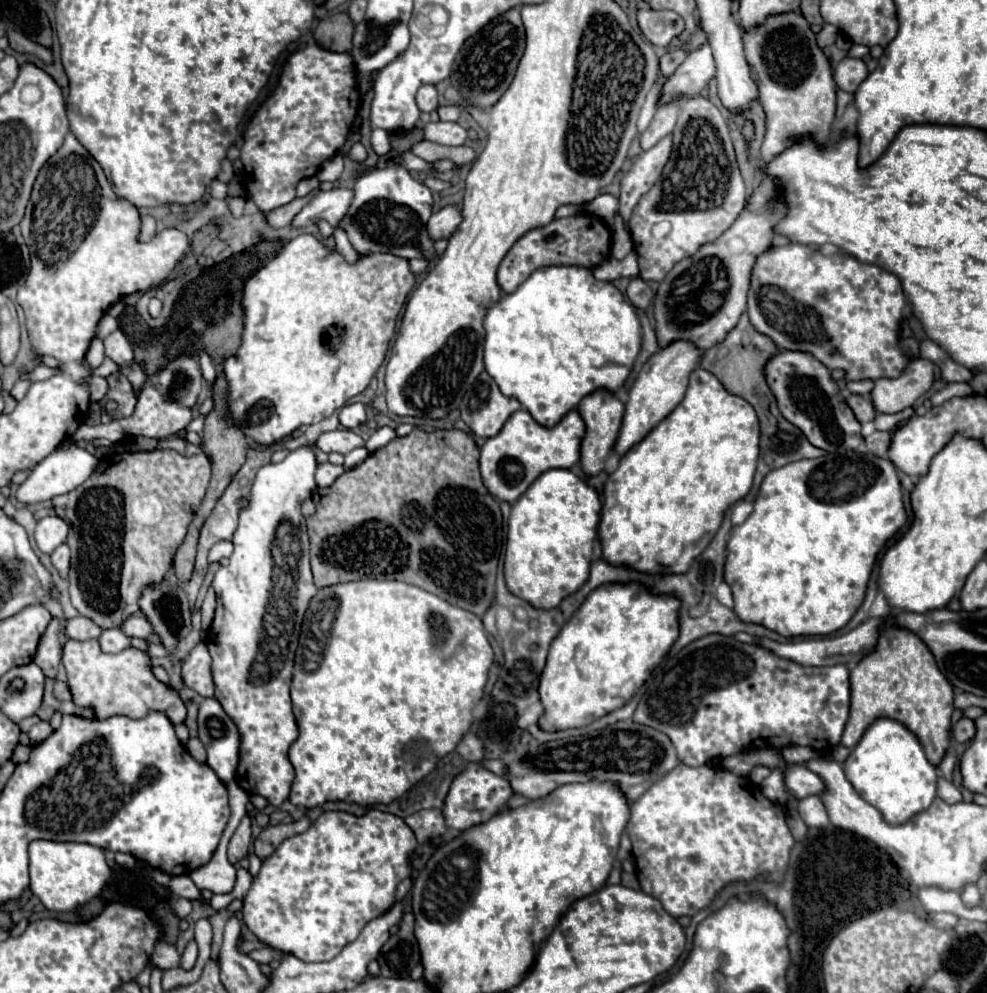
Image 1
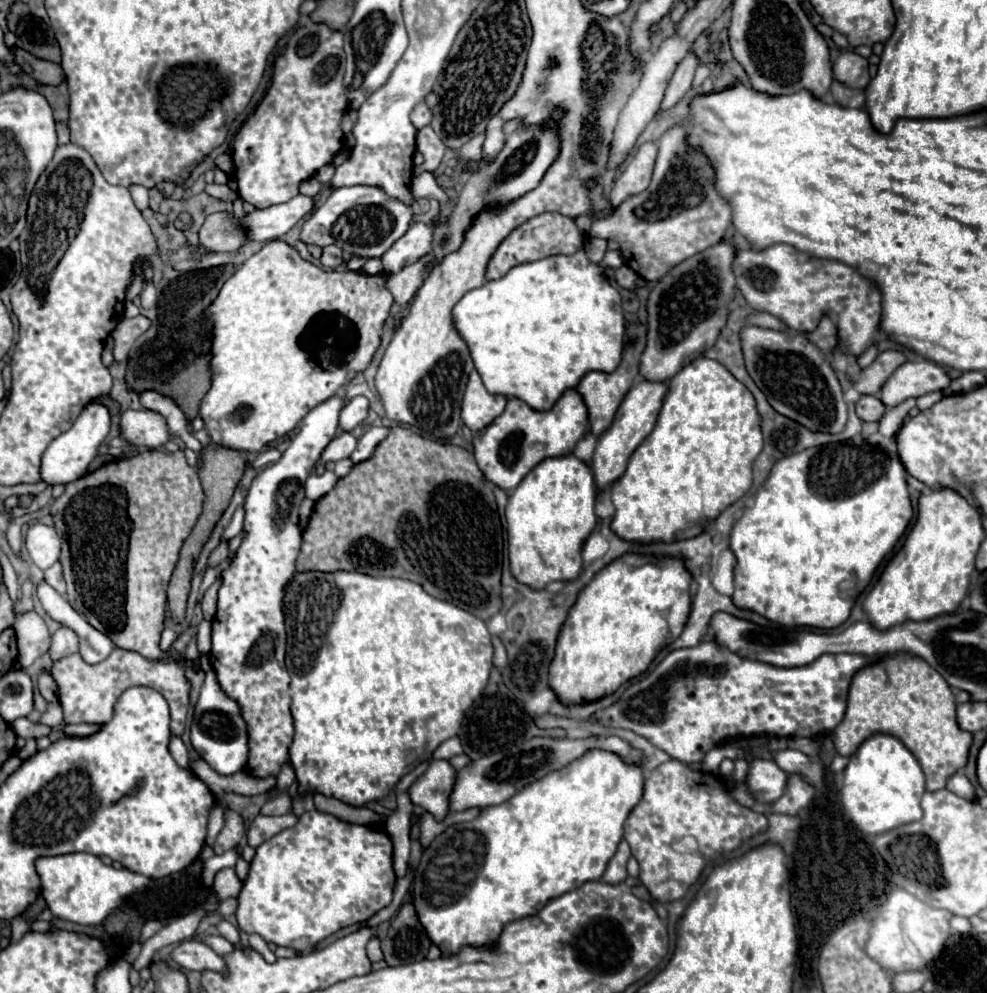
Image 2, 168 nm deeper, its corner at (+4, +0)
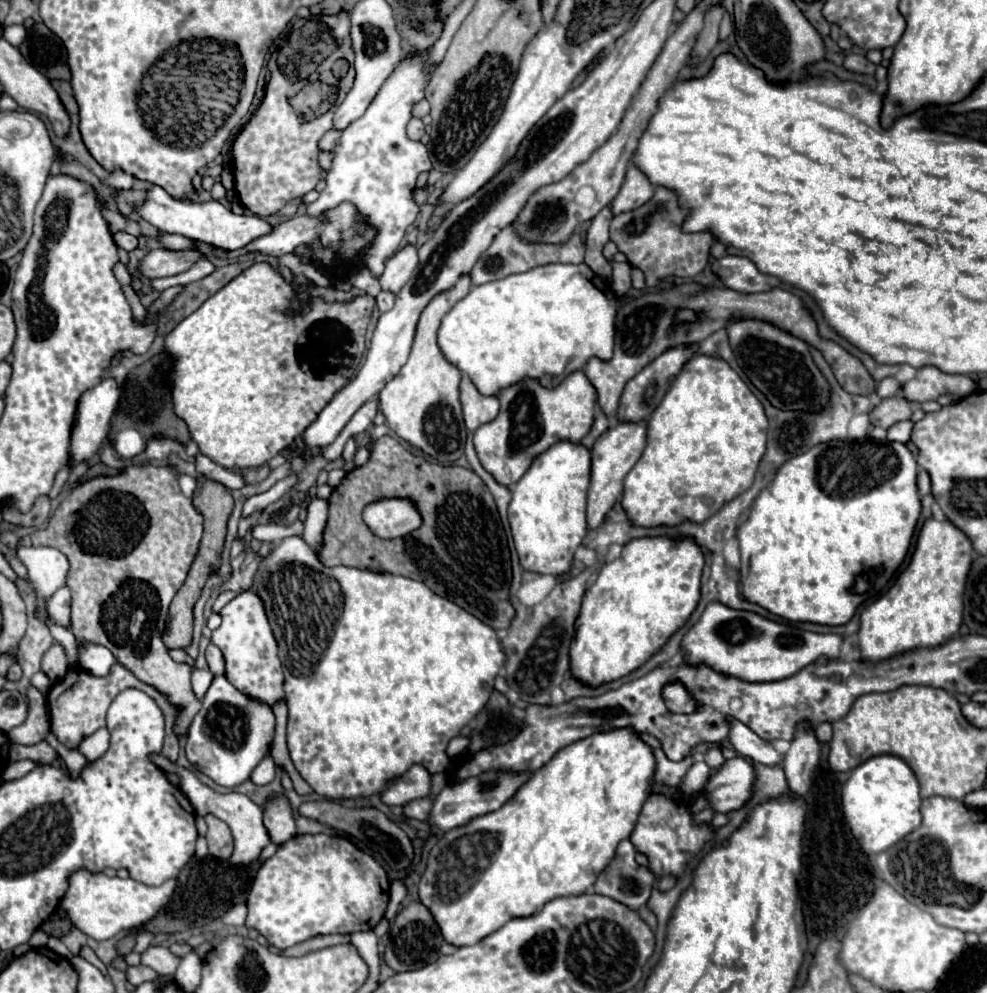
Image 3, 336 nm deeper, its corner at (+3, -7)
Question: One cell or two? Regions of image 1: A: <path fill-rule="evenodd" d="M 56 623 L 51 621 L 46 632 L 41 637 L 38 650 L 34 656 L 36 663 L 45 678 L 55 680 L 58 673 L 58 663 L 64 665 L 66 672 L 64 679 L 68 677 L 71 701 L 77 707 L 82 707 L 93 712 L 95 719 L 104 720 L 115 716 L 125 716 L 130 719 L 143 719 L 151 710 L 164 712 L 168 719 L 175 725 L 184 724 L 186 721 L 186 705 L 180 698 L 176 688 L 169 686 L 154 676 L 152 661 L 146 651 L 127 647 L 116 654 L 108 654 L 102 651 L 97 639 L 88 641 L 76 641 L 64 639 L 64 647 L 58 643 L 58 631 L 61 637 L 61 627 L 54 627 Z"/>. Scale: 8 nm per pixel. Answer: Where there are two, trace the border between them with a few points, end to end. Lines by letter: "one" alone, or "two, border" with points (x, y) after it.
A: one

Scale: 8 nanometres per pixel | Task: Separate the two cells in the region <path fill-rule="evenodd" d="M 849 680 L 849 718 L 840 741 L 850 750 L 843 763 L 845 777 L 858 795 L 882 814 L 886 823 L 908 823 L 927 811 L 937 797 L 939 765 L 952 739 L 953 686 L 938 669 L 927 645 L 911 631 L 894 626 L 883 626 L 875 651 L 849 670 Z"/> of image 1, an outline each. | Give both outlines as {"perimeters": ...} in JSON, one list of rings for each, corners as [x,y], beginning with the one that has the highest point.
{"perimeters":[[[[883,626],[875,651],[849,670],[849,680],[849,718],[840,745],[851,750],[873,721],[892,718],[916,735],[928,762],[939,768],[951,744],[950,723],[955,709],[955,693],[953,686],[938,669],[930,649],[916,634],[907,629]]],[[[892,718],[876,719],[849,752],[848,759],[843,763],[846,779],[864,801],[882,814],[886,823],[908,823],[916,815],[927,811],[937,797],[939,768],[928,762],[916,735],[899,721]]]]}

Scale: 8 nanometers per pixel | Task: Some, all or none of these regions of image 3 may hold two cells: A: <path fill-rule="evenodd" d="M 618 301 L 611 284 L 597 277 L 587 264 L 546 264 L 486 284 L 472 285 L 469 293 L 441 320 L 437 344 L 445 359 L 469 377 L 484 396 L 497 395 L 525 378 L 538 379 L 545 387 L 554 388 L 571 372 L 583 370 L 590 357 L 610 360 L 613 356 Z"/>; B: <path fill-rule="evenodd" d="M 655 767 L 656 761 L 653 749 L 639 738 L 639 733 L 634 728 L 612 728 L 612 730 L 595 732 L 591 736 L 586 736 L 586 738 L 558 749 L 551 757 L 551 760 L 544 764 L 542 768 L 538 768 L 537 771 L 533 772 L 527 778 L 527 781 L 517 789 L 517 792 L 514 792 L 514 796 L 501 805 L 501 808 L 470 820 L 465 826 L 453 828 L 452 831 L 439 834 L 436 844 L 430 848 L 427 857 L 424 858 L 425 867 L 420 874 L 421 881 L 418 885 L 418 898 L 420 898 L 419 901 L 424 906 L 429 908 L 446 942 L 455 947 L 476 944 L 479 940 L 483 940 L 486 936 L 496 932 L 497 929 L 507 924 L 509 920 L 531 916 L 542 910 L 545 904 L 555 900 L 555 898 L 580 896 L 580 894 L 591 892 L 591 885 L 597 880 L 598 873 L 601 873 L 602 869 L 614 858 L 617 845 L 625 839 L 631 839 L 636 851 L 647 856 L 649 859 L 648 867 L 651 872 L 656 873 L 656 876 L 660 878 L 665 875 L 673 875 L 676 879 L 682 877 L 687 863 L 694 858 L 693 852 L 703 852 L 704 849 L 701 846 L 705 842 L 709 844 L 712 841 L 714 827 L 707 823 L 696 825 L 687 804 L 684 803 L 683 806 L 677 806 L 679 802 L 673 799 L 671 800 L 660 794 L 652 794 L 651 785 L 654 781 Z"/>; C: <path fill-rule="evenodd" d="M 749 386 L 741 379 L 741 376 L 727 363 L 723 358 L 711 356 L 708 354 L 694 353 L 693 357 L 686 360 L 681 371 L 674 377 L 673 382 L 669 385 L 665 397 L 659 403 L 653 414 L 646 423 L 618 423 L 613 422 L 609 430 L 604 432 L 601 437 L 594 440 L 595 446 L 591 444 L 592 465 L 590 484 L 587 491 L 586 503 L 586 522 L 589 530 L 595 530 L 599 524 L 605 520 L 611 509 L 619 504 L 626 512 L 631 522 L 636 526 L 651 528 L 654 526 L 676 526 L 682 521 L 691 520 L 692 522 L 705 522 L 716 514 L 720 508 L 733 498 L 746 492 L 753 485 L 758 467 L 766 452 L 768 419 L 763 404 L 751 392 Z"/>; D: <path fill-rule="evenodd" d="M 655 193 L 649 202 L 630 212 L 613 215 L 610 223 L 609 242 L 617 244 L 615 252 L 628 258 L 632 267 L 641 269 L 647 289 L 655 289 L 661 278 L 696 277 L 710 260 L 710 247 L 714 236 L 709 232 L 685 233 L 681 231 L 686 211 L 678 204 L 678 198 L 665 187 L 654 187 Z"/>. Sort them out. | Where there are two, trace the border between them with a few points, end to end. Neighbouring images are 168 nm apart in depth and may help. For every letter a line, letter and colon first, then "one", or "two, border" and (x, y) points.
A: one
B: two, border (652, 794), (642, 804), (629, 836), (630, 838)
C: two, border (646, 423), (644, 448), (636, 462), (624, 476), (623, 490), (618, 499), (619, 503)
D: one

